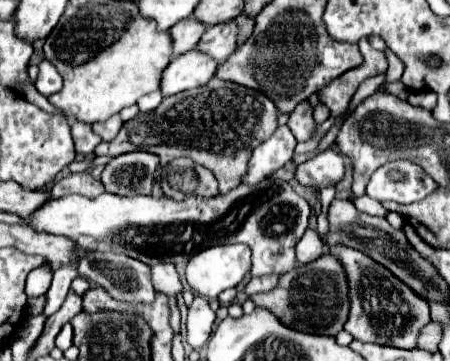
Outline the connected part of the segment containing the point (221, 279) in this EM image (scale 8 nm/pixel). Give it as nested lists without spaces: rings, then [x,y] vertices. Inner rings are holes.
[[[221,244],[221,246],[211,246],[211,248],[205,248],[201,250],[199,254],[195,254],[187,268],[185,268],[185,278],[191,286],[191,290],[195,294],[199,294],[201,298],[207,298],[207,300],[213,300],[217,298],[223,290],[227,288],[233,288],[237,286],[243,276],[249,272],[251,268],[251,252],[245,244]]]

